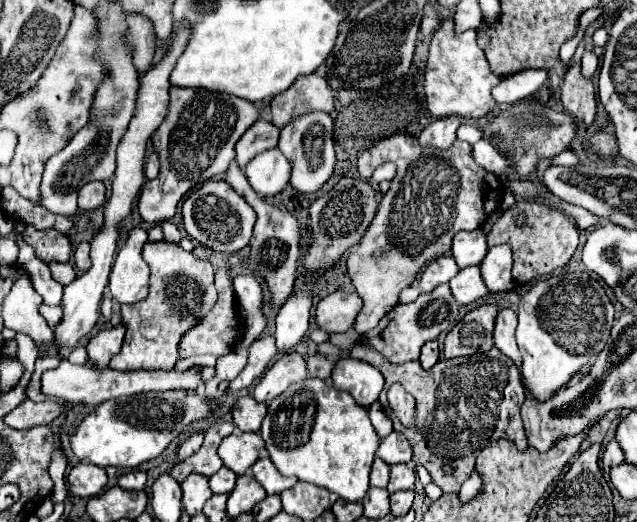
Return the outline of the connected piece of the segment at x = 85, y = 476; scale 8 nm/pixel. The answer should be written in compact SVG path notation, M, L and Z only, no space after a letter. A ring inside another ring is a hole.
M78 463L68 475L68 489L78 497L94 497L106 487L106 471L90 463Z

